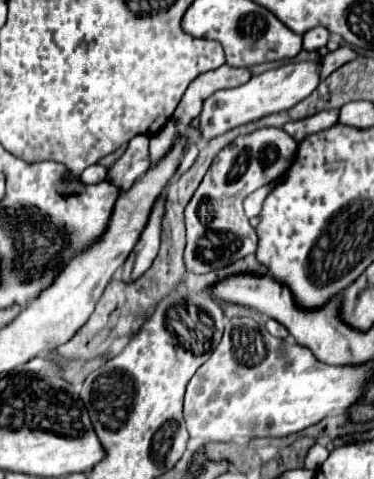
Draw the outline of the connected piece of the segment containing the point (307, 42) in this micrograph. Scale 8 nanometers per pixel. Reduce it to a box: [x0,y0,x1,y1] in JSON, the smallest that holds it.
[304,26,330,50]

